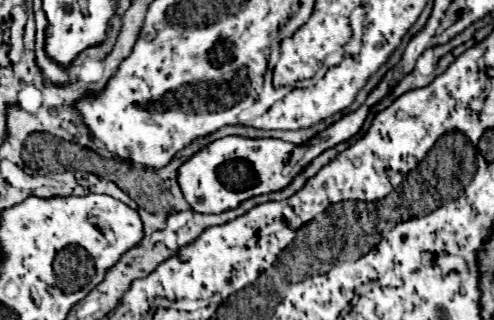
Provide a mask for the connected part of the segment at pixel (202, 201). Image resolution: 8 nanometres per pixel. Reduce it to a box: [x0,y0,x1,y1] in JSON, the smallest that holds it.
[178,135,294,213]

